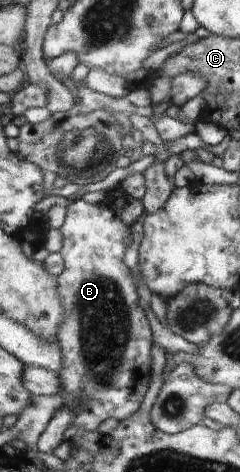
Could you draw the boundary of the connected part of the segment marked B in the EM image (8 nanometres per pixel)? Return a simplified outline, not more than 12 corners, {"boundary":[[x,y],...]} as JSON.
{"boundary":[[107,196],[71,201],[56,277],[61,392],[38,438],[131,417],[153,335]]}

